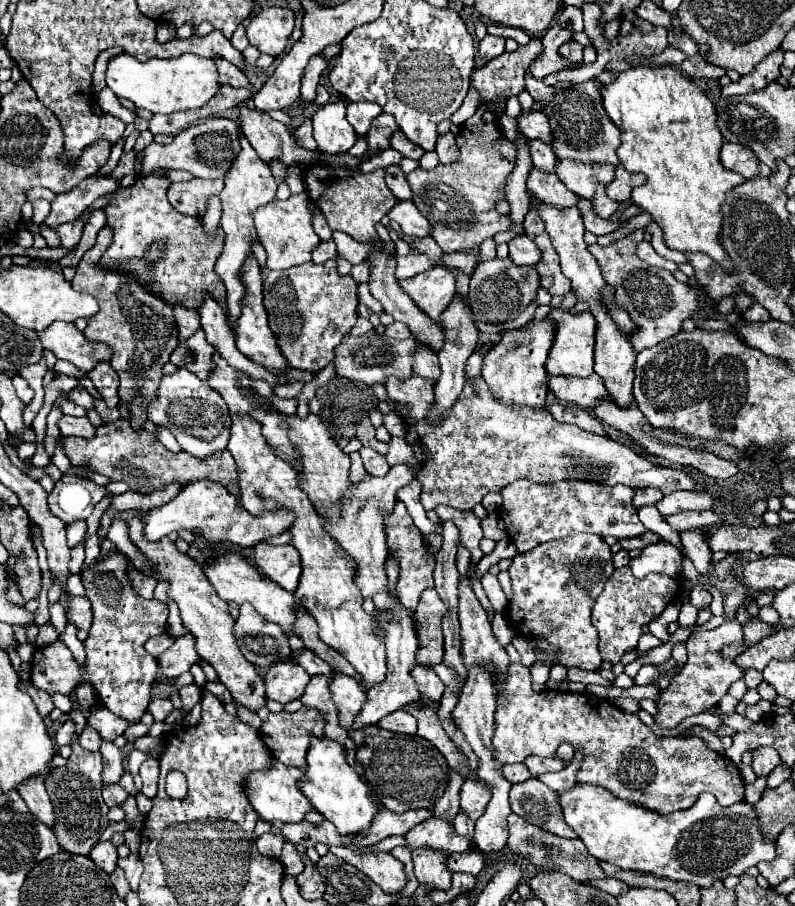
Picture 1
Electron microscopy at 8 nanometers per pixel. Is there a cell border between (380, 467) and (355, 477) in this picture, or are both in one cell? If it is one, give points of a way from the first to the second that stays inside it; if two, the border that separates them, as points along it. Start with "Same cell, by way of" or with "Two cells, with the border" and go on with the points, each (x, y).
Two cells, with the border (359, 452), (360, 456), (362, 456), (364, 468), (366, 468), (367, 473)

